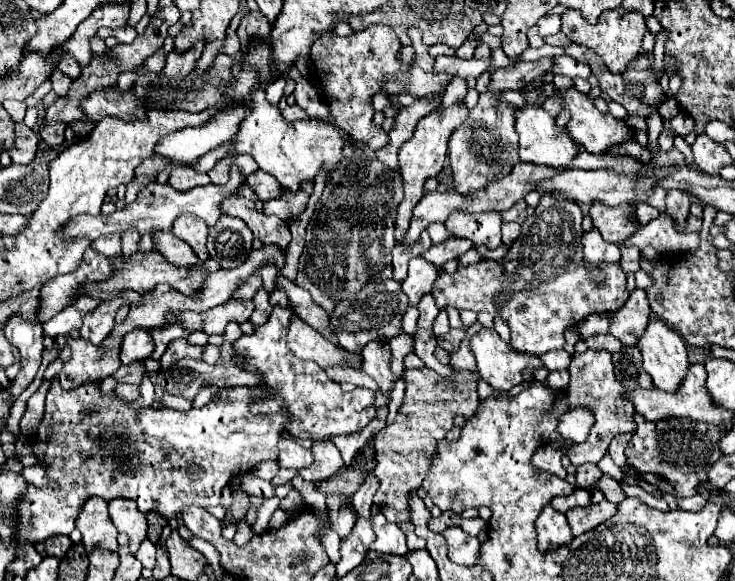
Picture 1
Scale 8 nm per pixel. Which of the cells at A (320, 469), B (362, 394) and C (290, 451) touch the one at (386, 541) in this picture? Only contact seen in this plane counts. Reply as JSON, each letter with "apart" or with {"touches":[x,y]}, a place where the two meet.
{"A":"apart","B":"apart","C":"apart"}

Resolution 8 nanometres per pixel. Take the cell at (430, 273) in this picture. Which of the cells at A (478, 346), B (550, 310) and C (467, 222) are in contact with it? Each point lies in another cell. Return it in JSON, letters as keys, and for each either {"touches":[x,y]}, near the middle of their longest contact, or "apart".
{"A":"apart","B":{"touches":[435,280]},"C":"apart"}

